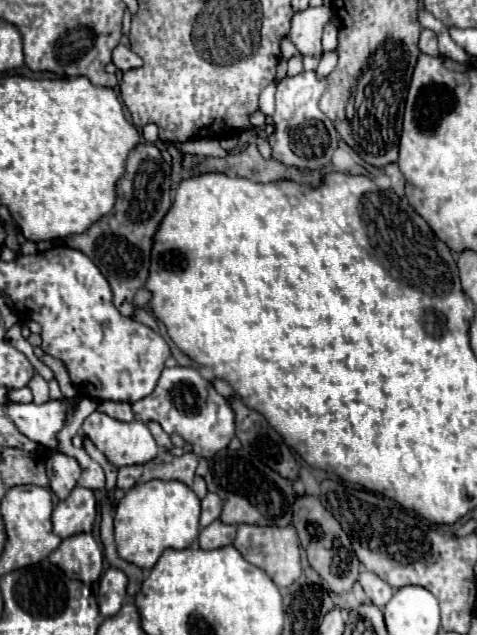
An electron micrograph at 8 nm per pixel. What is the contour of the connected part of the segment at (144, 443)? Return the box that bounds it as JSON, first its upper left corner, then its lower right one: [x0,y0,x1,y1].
[82,411,158,467]

